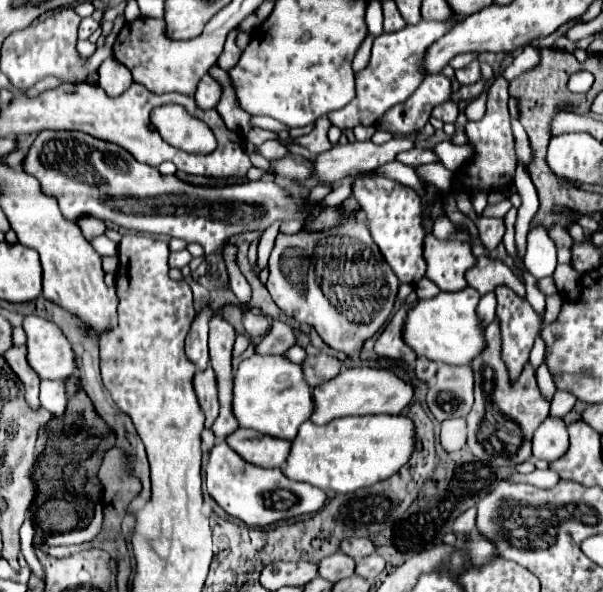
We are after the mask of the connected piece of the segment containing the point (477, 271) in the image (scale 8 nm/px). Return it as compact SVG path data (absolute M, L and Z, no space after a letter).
M490 255L476 257L474 267L470 267L466 271L466 281L468 281L468 285L476 287L476 291L480 291L480 295L494 291L494 287L498 287L498 285L508 285L520 297L526 295L522 279L508 265L504 265L498 257L492 259Z

